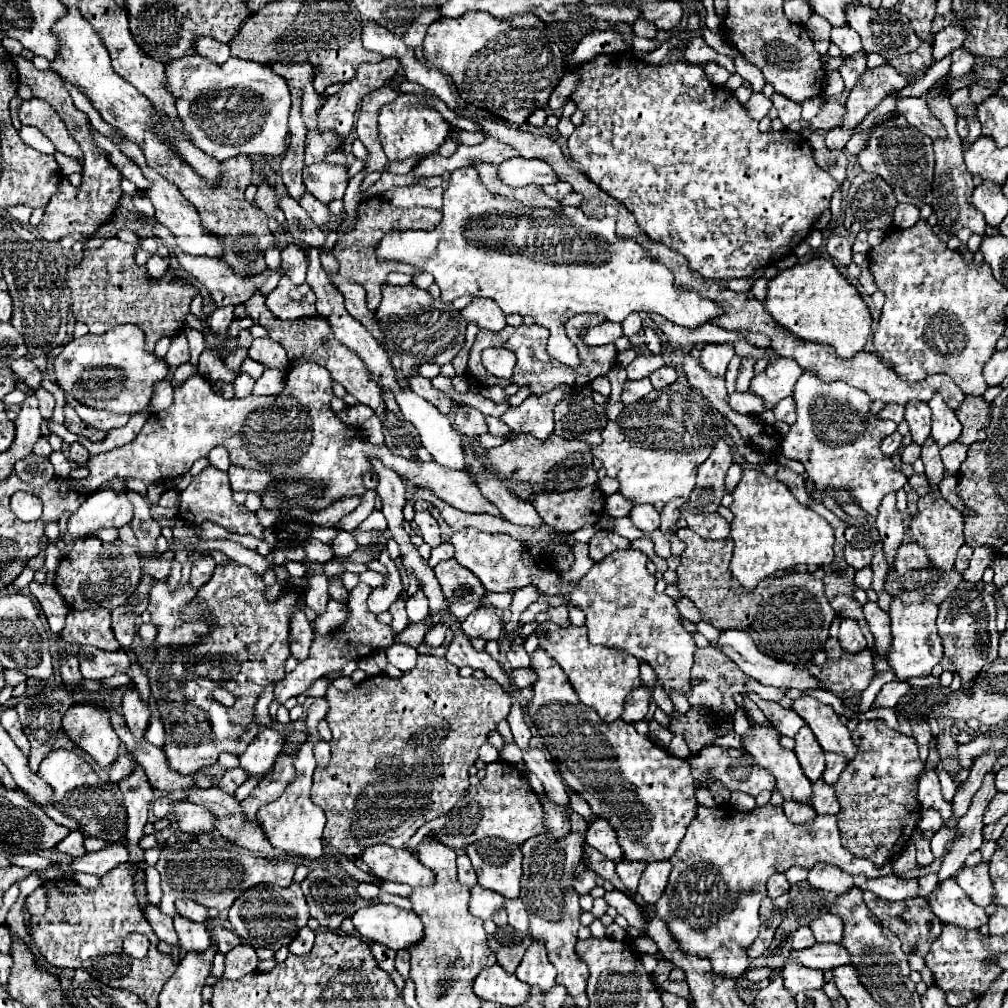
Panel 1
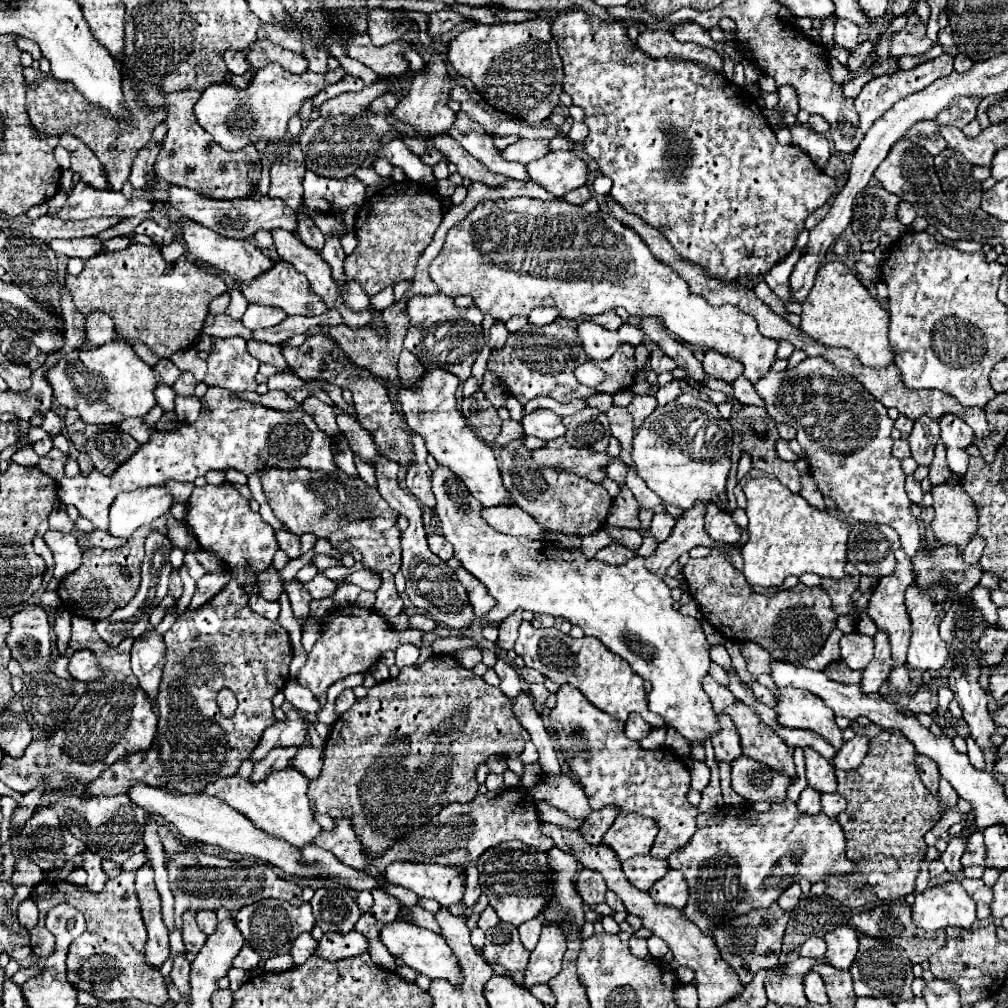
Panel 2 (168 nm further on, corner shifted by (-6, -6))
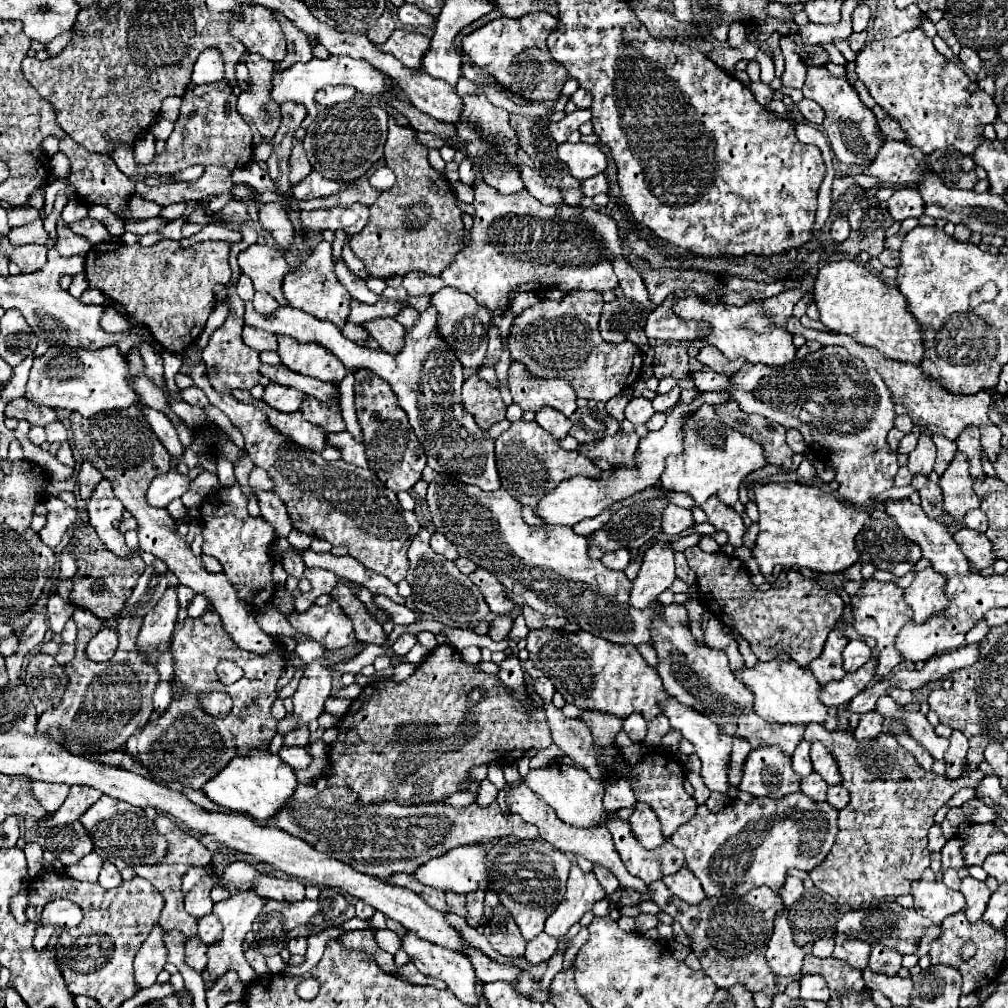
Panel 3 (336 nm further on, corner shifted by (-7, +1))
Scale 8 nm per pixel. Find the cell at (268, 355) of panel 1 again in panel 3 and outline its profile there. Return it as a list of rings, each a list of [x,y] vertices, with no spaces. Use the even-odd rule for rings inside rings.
[[[245,325],[243,341],[245,341],[245,345],[249,345],[251,349],[255,349],[259,353],[261,351],[277,351],[277,337],[269,331],[263,331],[263,329],[255,329],[255,327]]]

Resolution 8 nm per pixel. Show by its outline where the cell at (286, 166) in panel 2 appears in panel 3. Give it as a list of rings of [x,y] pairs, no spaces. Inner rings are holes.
[[[299,127],[293,137],[293,151],[291,151],[291,159],[289,159],[289,183],[291,185],[301,183],[311,173],[311,163],[305,157],[305,151],[301,145],[303,137],[305,137],[305,129]]]

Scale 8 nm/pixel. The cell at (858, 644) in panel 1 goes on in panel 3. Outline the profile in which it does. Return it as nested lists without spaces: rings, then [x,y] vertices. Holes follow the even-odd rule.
[[[855,639],[855,641],[847,643],[847,647],[843,651],[843,667],[847,671],[857,671],[869,659],[871,659],[871,649],[863,641]]]

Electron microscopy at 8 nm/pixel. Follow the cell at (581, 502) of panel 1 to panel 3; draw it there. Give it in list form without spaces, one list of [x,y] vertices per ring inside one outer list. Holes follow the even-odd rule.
[[[523,419],[515,421],[509,427],[509,431],[505,431],[495,441],[495,455],[497,455],[497,469],[503,489],[513,493],[513,497],[523,507],[529,507],[535,515],[539,509],[539,499],[551,493],[561,481],[575,475],[583,475],[591,479],[601,477],[601,469],[593,461],[581,457],[575,451],[565,451],[557,447],[555,439],[547,431],[543,431],[537,423],[529,423]]]

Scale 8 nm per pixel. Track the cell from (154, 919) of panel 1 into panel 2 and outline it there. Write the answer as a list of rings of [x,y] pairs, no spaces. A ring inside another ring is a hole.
[[[180,956],[180,958],[176,958],[176,960],[174,960],[174,968],[172,968],[172,972],[170,972],[170,978],[172,978],[174,986],[180,990],[182,998],[186,998],[186,1000],[188,1000],[188,978],[190,978],[190,962],[188,962],[184,956]]]

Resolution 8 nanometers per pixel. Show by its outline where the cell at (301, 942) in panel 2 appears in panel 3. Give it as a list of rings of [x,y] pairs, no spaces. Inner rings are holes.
[[[293,937],[289,941],[287,949],[289,949],[291,955],[305,955],[305,951],[307,951],[307,939],[305,937]]]

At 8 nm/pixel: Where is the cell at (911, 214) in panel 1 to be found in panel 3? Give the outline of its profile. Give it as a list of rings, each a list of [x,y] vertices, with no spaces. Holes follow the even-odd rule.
[[[903,187],[897,189],[887,201],[887,209],[895,221],[903,221],[907,217],[919,217],[923,213],[923,199],[917,189]]]

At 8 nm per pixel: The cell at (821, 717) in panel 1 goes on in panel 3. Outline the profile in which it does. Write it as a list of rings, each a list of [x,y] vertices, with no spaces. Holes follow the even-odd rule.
[[[795,661],[789,663],[757,663],[755,667],[747,669],[743,667],[737,677],[753,691],[755,695],[755,711],[765,717],[765,721],[775,721],[775,723],[825,723],[829,707],[821,701],[821,691],[823,687],[819,681],[813,681],[811,673],[805,673]]]

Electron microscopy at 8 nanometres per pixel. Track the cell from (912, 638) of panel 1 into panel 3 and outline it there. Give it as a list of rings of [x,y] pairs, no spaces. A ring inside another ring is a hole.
[[[933,567],[923,569],[917,573],[915,581],[905,589],[905,603],[913,609],[913,621],[925,623],[935,613],[941,613],[947,609],[947,599],[941,593],[945,583],[945,577],[933,571]]]

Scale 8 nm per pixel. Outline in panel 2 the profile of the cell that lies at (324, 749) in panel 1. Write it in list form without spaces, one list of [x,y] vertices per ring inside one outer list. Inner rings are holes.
[[[300,746],[298,754],[292,758],[292,766],[304,772],[306,778],[314,780],[322,768],[322,750],[316,750],[314,746],[304,746],[304,748]]]

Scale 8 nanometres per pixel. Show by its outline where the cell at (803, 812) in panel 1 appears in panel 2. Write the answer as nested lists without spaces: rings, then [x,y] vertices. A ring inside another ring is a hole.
[[[808,786],[808,788],[800,794],[798,810],[804,812],[804,814],[818,814],[818,812],[820,812],[820,792],[816,792],[814,788]]]

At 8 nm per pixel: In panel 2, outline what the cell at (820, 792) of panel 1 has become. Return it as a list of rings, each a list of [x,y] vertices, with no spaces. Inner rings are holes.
[[[822,794],[822,812],[830,818],[836,818],[840,812],[844,812],[846,800],[840,794]]]

